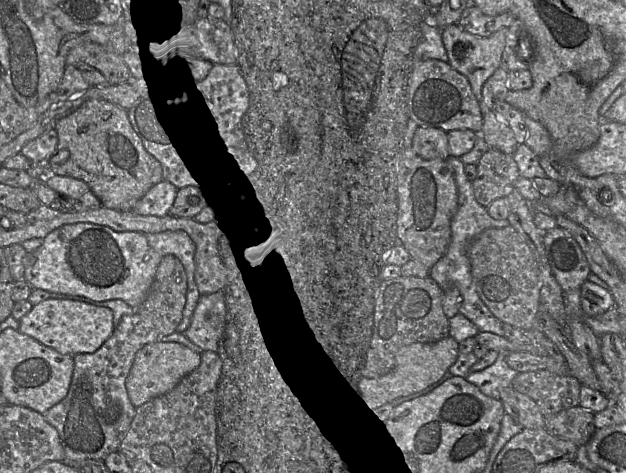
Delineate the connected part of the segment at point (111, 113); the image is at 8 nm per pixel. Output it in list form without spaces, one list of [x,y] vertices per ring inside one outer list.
[[[98,99],[86,100],[74,112],[58,120],[54,130],[58,135],[58,144],[55,153],[47,160],[52,173],[84,181],[106,208],[120,211],[132,210],[136,202],[151,187],[164,180],[160,162],[144,148],[129,121],[128,111],[112,102]]]

